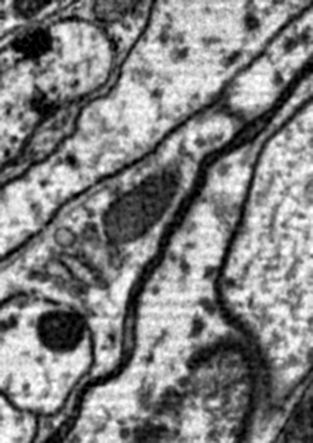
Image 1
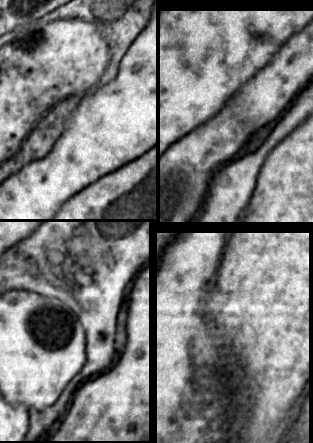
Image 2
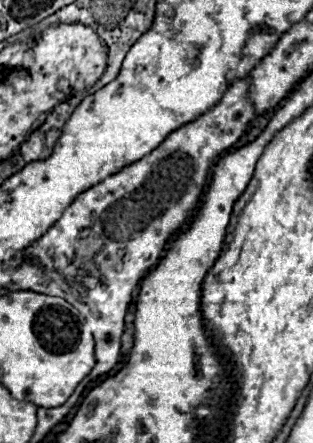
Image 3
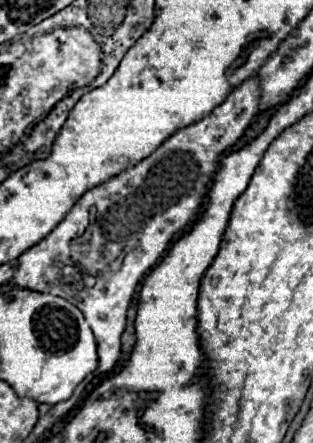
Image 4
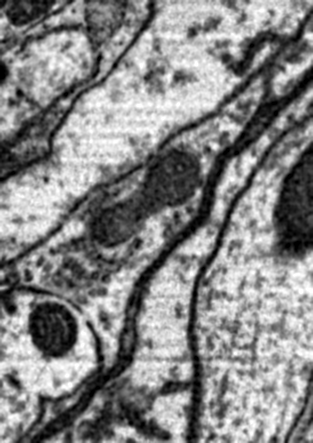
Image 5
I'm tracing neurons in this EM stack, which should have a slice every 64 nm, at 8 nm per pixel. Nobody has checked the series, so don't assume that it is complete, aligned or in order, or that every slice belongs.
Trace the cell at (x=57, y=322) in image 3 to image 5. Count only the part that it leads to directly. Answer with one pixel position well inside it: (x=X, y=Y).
(x=41, y=341)

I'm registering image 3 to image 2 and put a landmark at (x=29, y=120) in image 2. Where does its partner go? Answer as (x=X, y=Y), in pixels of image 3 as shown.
(x=30, y=123)

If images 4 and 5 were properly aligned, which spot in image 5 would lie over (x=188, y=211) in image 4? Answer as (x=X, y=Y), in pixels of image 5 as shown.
(x=188, y=211)

